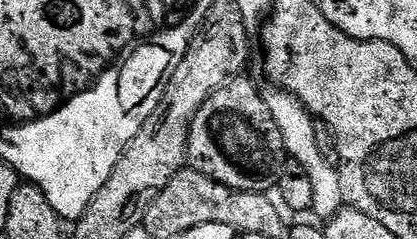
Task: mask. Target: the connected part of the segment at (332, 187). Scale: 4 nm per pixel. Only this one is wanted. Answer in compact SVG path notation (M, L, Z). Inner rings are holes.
M269 89L263 91L265 105L269 105L269 113L273 113L273 121L277 121L277 129L281 129L281 137L285 141L285 149L290 158L298 161L309 173L309 181L313 185L313 205L311 211L314 218L326 221L338 211L342 211L345 204L341 193L341 177L339 168L330 158L321 155L320 147L317 145L315 119L301 105L301 101L295 95L290 95L282 89Z

